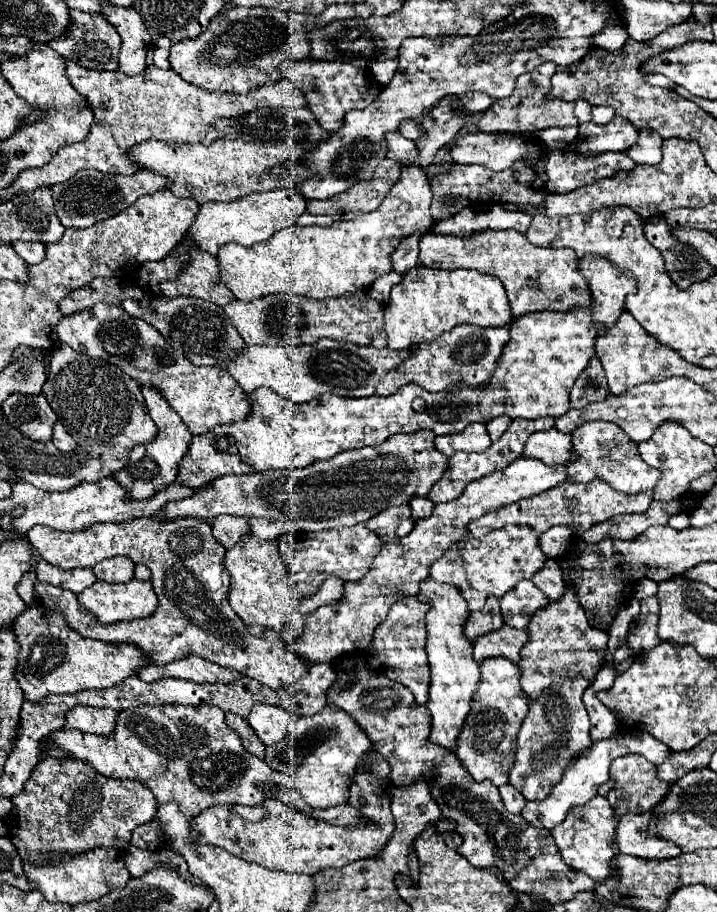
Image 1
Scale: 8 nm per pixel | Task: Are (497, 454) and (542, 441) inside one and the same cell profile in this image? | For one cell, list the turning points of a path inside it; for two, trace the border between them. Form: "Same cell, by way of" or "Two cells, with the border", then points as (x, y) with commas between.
Two cells, with the border (522, 455), (526, 441), (529, 439), (529, 436), (531, 434), (534, 434), (535, 432), (550, 430), (551, 428), (555, 427)

